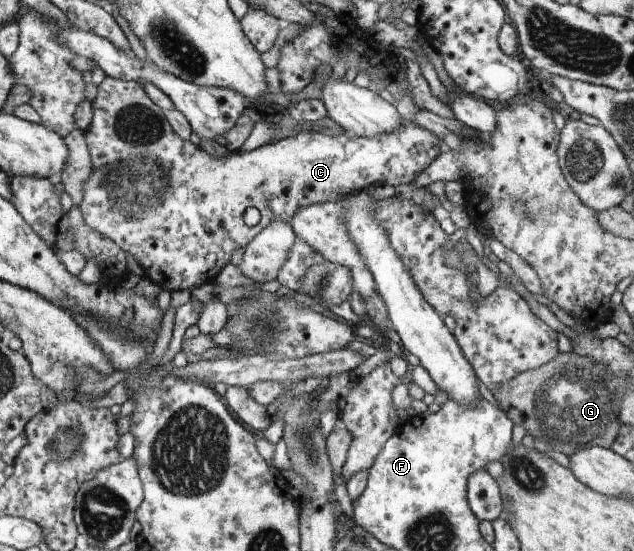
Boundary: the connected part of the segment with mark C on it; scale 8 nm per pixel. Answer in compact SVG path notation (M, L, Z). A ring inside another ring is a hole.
M107 76L97 90L97 98L92 102L92 122L85 131L93 173L79 205L84 222L113 240L125 253L131 253L149 274L149 279L171 294L214 282L221 270L233 261L234 255L244 252L276 219L291 225L303 206L335 201L335 198L372 186L411 184L441 154L437 134L415 123L404 122L393 133L377 134L373 138L347 133L329 136L304 132L265 144L251 152L235 151L229 152L229 156L215 158L200 146L175 134L165 112L147 95L141 83ZM249 206L261 213L259 224L251 228L243 221Z

